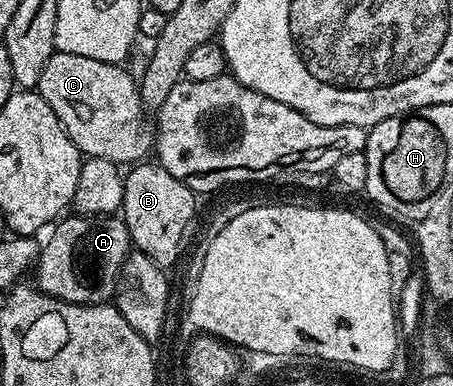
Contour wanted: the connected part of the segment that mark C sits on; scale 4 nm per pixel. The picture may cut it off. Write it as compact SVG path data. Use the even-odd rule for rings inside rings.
M56 52L48 64L44 64L44 72L40 72L36 93L56 112L72 144L76 144L86 158L138 164L149 155L146 154L149 150L151 153L155 149L156 134L146 123L148 114L142 108L135 75L122 69L126 68L113 62Z

